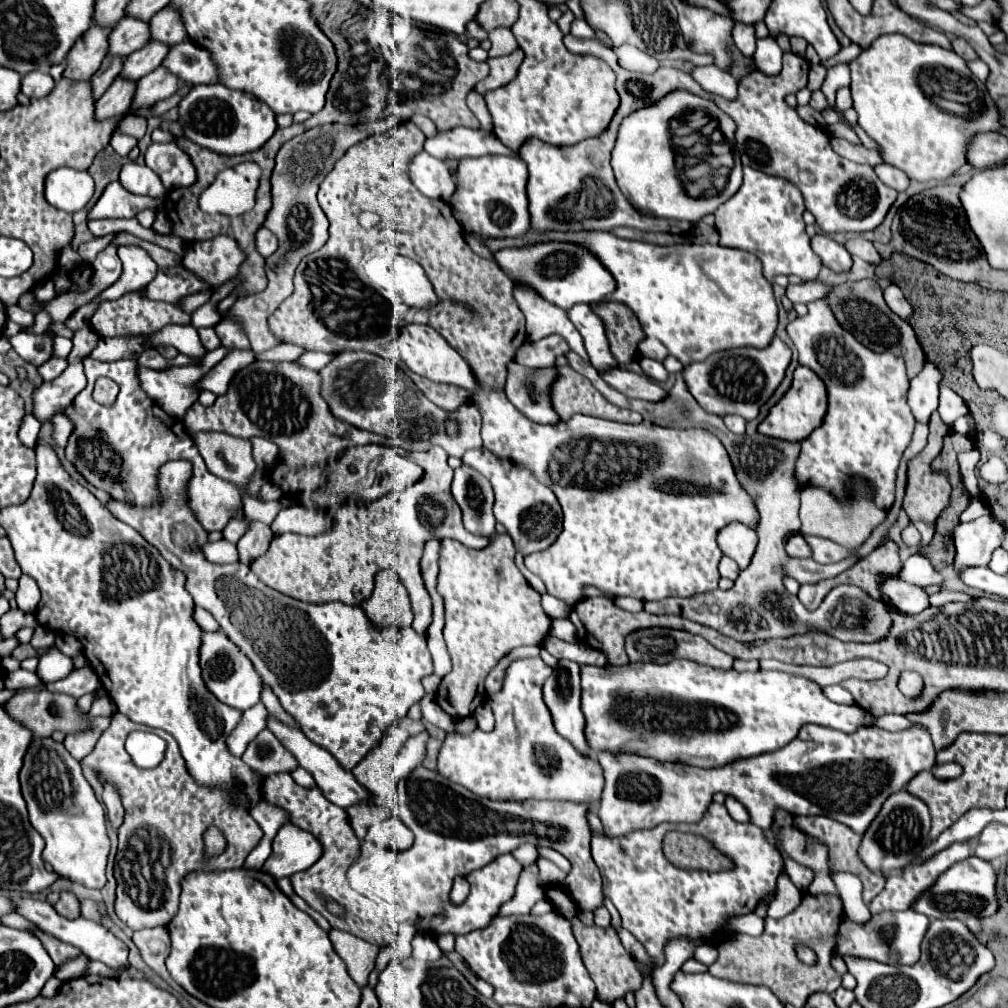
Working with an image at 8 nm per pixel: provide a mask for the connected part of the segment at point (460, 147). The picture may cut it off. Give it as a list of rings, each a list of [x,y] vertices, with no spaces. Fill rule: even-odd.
[[[457,127],[451,131],[437,133],[433,139],[427,139],[424,142],[423,148],[429,155],[433,155],[437,159],[447,159],[447,157],[463,159],[463,157],[481,157],[481,155],[515,155],[507,145],[501,145],[501,141],[491,131],[469,129],[469,127]]]

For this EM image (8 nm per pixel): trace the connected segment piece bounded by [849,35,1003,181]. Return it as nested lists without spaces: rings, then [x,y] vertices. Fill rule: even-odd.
[[[883,35],[883,37],[875,39],[871,43],[871,47],[865,49],[859,57],[855,57],[849,65],[851,65],[851,95],[853,95],[853,107],[859,115],[859,127],[879,145],[879,153],[881,153],[883,161],[901,169],[909,179],[915,179],[915,181],[933,181],[933,179],[945,181],[945,179],[953,177],[955,171],[967,163],[965,151],[969,149],[969,143],[977,133],[987,133],[987,131],[997,133],[997,131],[1003,129],[1001,111],[997,109],[997,105],[993,105],[993,99],[989,97],[987,89],[983,89],[983,95],[979,97],[983,111],[979,115],[971,117],[971,119],[963,119],[963,117],[955,119],[955,115],[939,109],[935,105],[935,101],[931,101],[923,93],[917,77],[927,67],[939,67],[941,65],[949,71],[955,71],[963,77],[977,81],[969,73],[967,61],[961,55],[957,55],[955,51],[949,51],[949,49],[943,49],[943,47],[937,47],[937,45],[921,45],[921,43],[909,41],[905,35]]]

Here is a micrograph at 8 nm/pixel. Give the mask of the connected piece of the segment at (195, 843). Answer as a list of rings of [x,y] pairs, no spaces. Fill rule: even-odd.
[[[123,713],[113,715],[111,725],[103,731],[95,749],[81,763],[93,769],[99,781],[117,789],[125,809],[113,867],[117,879],[115,913],[133,931],[167,925],[171,921],[179,907],[179,881],[183,875],[195,869],[237,869],[263,837],[255,819],[245,809],[231,805],[219,789],[203,789],[195,785],[185,769],[177,741],[169,733],[129,721]],[[129,731],[149,731],[167,741],[165,759],[155,769],[137,769],[131,763],[131,757],[123,747]],[[209,825],[217,825],[223,831],[227,837],[227,849],[219,857],[203,859],[203,833]],[[157,865],[161,865],[161,871],[157,871]]]

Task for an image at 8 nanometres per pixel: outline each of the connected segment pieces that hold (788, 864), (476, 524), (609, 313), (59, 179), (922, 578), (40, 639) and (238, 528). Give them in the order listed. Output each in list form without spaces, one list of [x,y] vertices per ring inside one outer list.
[[[787,855],[783,858],[785,873],[791,877],[791,881],[793,881],[801,891],[807,891],[807,885],[813,881],[813,871],[807,869],[807,867],[803,867],[803,865],[799,865],[799,863],[795,863],[795,861],[791,861]]]
[[[463,465],[455,469],[451,493],[463,511],[463,525],[469,533],[481,537],[495,533],[493,491],[485,477]]]
[[[615,301],[607,304],[593,303],[590,307],[601,318],[603,325],[605,325],[605,333],[609,337],[610,350],[619,365],[637,361],[639,357],[639,343],[645,339],[645,333],[643,333],[641,323],[637,321],[637,317],[633,315],[633,312],[628,307],[623,307],[623,303],[615,303]]]
[[[69,167],[55,169],[45,179],[45,199],[49,205],[75,213],[87,205],[93,195],[93,179],[87,171]]]
[[[920,552],[905,561],[905,565],[899,569],[899,575],[887,577],[887,579],[899,579],[899,581],[911,581],[915,585],[941,585],[943,577],[931,567],[929,559]]]
[[[35,627],[33,631],[33,637],[31,637],[31,647],[35,647],[37,651],[43,651],[47,647],[51,647],[55,641],[55,635],[47,629],[47,627]]]
[[[230,520],[225,529],[223,529],[223,539],[231,541],[231,543],[237,543],[238,540],[245,534],[249,527],[249,520]]]

